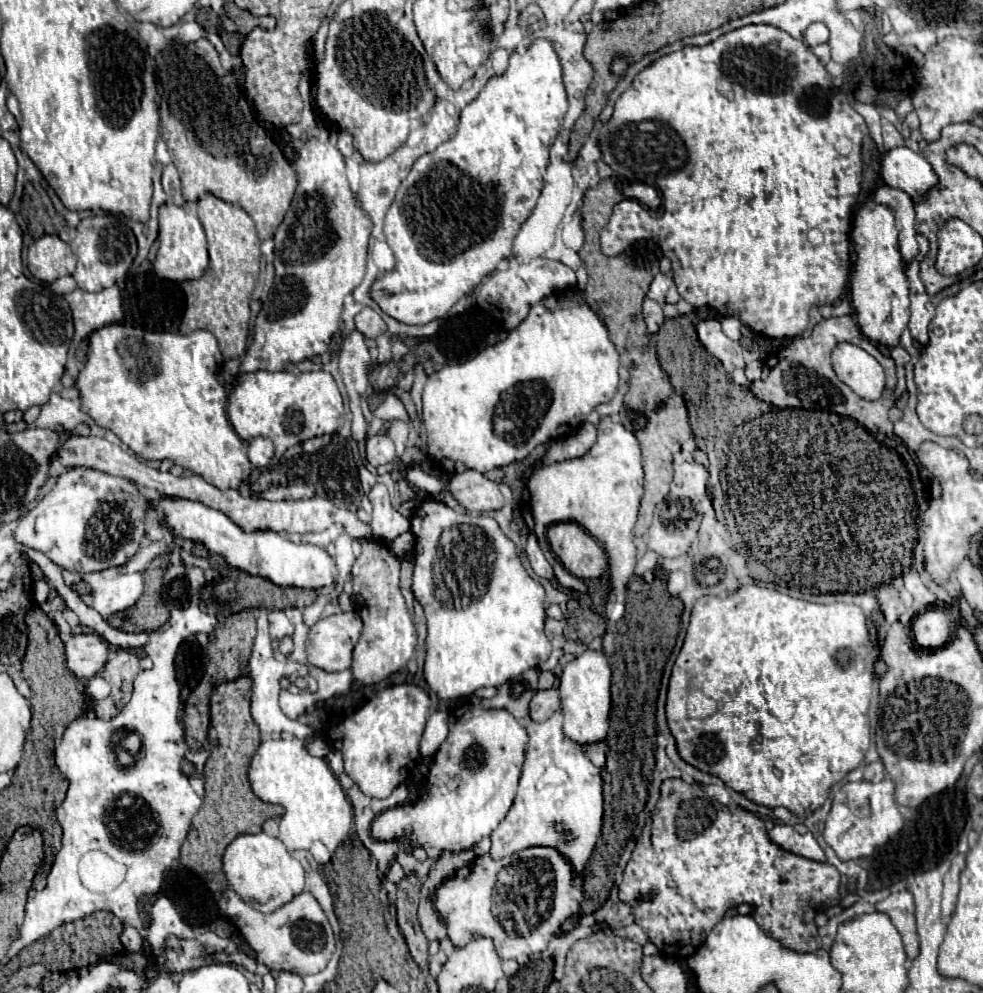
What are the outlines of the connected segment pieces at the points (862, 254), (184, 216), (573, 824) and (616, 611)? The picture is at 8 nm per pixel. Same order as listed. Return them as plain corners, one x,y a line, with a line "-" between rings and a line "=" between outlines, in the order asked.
872,197
858,207
852,221
852,245
858,255
850,281
852,307
856,311
858,325
868,339
882,343
888,349
900,345
900,335
908,323
908,279
898,253
898,231
894,227
894,215
888,207
878,205
=
164,203
160,207
160,235
158,235
158,255
154,261
154,273
162,279
170,281
186,281
186,279
198,279
206,265
208,265
208,249
206,249
206,235
200,219
190,213
182,205
=
556,711
544,723
530,721
526,731
530,741
526,747
526,761
522,767
518,793
508,815
490,835
490,855
494,859
502,859
534,845
556,847
570,859
578,881
578,873
590,859
602,827
600,769
592,765
580,743
564,737
562,711
=
609,602
605,607
605,617
611,621
619,621
625,613
625,606
618,602

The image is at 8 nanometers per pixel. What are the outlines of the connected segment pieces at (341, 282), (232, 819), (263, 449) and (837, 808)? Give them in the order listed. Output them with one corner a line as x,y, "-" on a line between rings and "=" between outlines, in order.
310,137
298,153
298,187
294,201
274,233
274,289
270,291
262,311
254,323
254,343
248,347
240,365
240,373
252,371
282,371
286,363
298,363
314,355
328,351
330,339
340,323
340,311
344,297
350,295
362,281
366,271
368,237
372,231
372,219
364,213
358,197
352,193
346,179
344,157
332,141
320,141
=
248,675
230,683
222,683
212,691
210,725
216,731
216,749
212,749
204,769
204,803
192,819
192,827
180,851
180,861
190,871
200,875
214,893
222,893
228,887
228,879
222,869
222,855
228,843
242,833
260,833
266,819
284,815
284,807
260,801
248,783
248,765
260,745
260,729
256,729
256,723
250,715
250,697
252,679
=
258,437
248,445
248,459
252,467
266,467
274,455
274,445
272,441
=
886,777
884,781
856,781
846,783
834,795
832,809
824,825
824,841
836,851
842,861
856,861
870,857
878,847
882,847
890,837
894,837
904,827
904,817
898,811
894,799
894,781

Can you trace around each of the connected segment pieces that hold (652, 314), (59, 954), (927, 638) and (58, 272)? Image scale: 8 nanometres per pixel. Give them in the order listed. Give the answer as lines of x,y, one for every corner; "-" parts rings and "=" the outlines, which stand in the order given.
648,297
644,299
644,319
646,319
646,325
648,325
648,333
656,333
660,329
660,325
664,323
662,307
=
96,911
96,913
92,913
92,917
84,917
80,921
60,925
60,929
54,929
54,933
50,937
42,937
40,941
24,947
16,957
12,957
4,965
4,973
6,975
16,973
20,967
32,965
32,963
42,963
50,971
70,971
70,969
78,969
82,965
96,963
100,959
106,959
112,953
124,951
124,947
120,945
120,939
118,939
120,929
122,929
122,921
114,913
=
932,607
912,621
912,633
914,641
922,649
938,649
944,645
950,637
950,631
954,629
956,619
948,613
944,607
=
42,235
28,247
28,269
44,283
70,275
70,265
74,265
70,247
58,235

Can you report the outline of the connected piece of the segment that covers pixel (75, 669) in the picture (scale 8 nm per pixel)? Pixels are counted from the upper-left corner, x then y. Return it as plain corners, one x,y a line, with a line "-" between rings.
96,633
74,635
66,643
66,657
70,671
78,679
90,679
104,667
108,659
108,643

